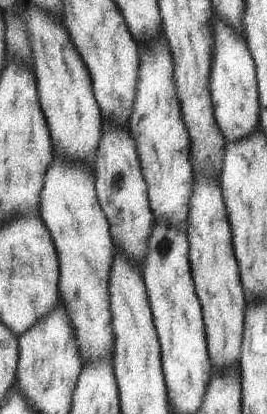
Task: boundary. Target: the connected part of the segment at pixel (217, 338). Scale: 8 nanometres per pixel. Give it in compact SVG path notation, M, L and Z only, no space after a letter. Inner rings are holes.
M195 171L195 190L190 202L190 261L197 294L203 307L203 318L209 356L214 372L238 372L241 369L245 341L247 299L241 282L241 271L233 246L233 231L218 176L204 176Z

